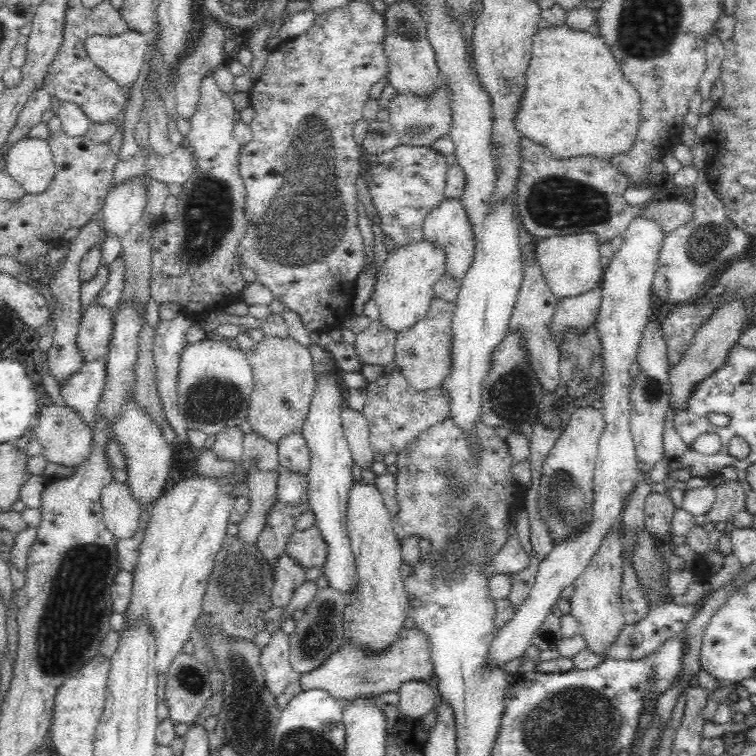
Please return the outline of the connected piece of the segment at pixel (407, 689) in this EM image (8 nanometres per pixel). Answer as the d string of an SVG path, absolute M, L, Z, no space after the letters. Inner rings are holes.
M414 679L406 681L397 690L399 714L403 718L420 718L439 703L438 693L432 683Z

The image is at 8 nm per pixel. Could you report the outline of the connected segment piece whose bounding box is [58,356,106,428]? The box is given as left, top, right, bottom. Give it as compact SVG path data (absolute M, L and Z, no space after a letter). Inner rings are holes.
M105 356L96 362L86 362L58 385L62 402L76 409L88 428L95 423L95 406L102 394L105 366Z

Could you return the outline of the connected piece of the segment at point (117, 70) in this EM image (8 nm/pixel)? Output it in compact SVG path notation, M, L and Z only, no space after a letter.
M132 27L116 36L92 33L84 40L88 58L119 86L131 88L145 66L148 36Z

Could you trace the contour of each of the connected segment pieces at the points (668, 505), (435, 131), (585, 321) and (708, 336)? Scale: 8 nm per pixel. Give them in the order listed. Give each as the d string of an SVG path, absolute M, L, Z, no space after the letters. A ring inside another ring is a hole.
M651 492L645 498L644 526L659 541L667 539L671 534L672 515L675 508L670 497L665 493Z
M440 80L439 88L432 97L418 97L409 93L400 94L390 101L387 110L390 112L389 122L398 133L402 144L430 146L434 140L442 138L452 128L452 113L450 113L448 91L442 87L442 81Z
M599 286L576 296L558 298L552 320L548 324L548 333L552 342L560 348L566 342L566 333L582 331L586 333L595 326L601 305Z
M730 299L713 310L710 318L694 334L692 344L681 359L674 366L669 365L670 406L682 408L695 384L705 379L724 362L728 349L739 339L749 316L749 305L744 302L744 299Z

